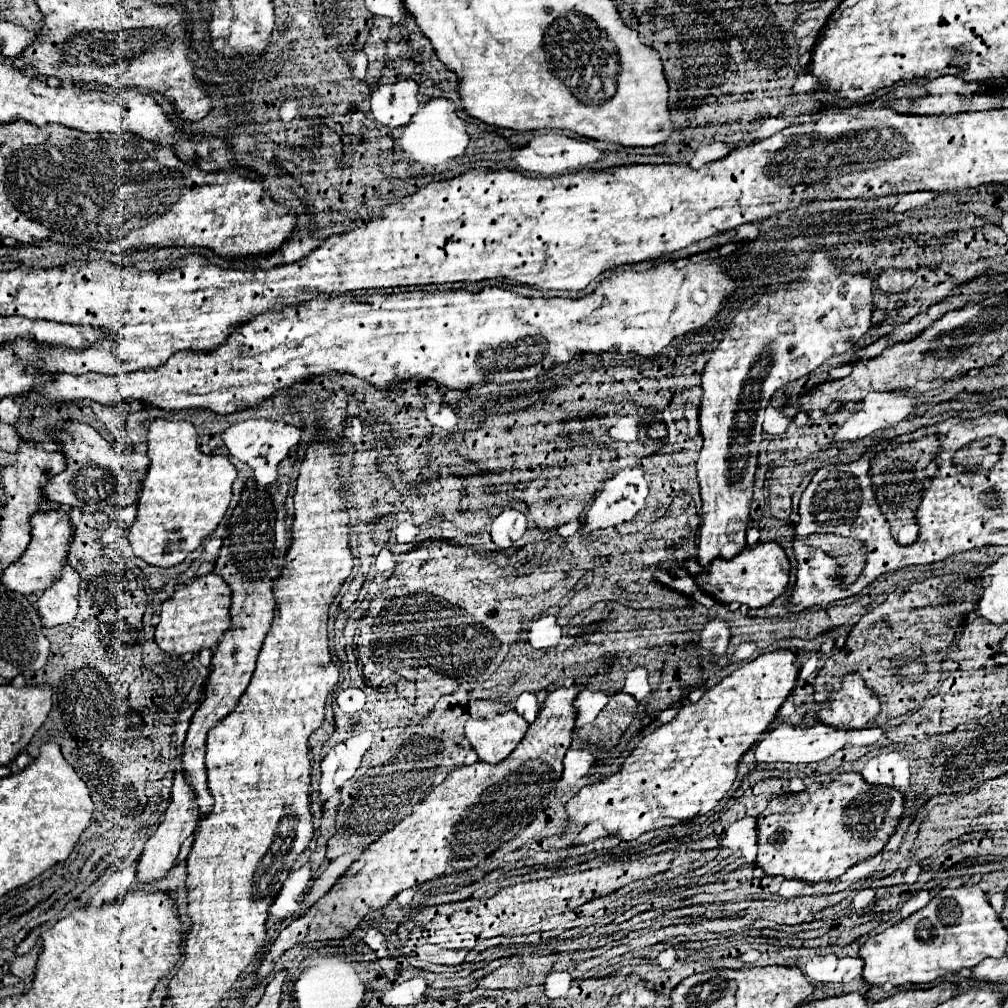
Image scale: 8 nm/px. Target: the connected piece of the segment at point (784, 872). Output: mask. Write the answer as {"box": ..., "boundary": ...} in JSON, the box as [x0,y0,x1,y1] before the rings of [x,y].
{"box":[756,773,904,883],"boundary":[[[844,773],[844,775],[840,775],[836,781],[824,783],[824,785],[820,785],[818,789],[812,789],[812,791],[806,789],[806,791],[796,793],[796,795],[774,797],[774,799],[768,803],[766,811],[764,811],[762,815],[758,815],[758,819],[756,819],[756,821],[758,821],[758,857],[756,857],[756,865],[762,867],[766,875],[782,875],[782,877],[786,877],[786,879],[804,879],[804,881],[812,881],[812,883],[816,883],[816,881],[834,881],[834,879],[838,879],[848,867],[852,867],[854,863],[860,863],[860,861],[864,861],[864,859],[868,859],[868,857],[878,855],[878,853],[884,849],[884,845],[888,843],[888,839],[894,835],[894,831],[896,831],[896,827],[898,827],[898,823],[900,823],[900,819],[902,819],[902,813],[904,813],[904,795],[902,795],[900,791],[896,791],[894,787],[886,787],[886,785],[870,785],[870,783],[866,783],[866,781],[862,779],[860,773]]]}

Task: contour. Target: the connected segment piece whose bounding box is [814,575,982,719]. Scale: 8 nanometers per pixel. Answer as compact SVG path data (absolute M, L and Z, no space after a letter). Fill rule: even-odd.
M940 575L940 577L930 577L926 581L920 581L920 583L912 583L910 587L904 587L904 589L896 589L892 593L888 593L886 601L880 603L878 607L874 607L872 611L868 611L866 615L860 617L860 621L852 627L848 639L846 639L846 645L842 649L838 649L834 655L826 657L824 661L824 667L820 669L818 673L818 691L814 695L814 699L820 703L820 701L826 701L826 693L830 689L836 689L836 685L840 685L840 677L844 673L850 673L850 671L858 671L862 673L864 681L868 687L874 689L874 693L878 693L880 697L880 703L882 703L882 713L880 717L882 719L890 719L890 717L898 717L898 715L904 715L908 711L914 711L918 709L924 699L930 695L930 691L938 685L938 679L940 679L940 673L938 671L926 671L926 677L922 681L898 681L894 679L894 673L892 669L906 663L906 659L910 657L916 657L916 655L926 655L930 659L930 663L938 663L942 661L942 655L938 653L944 653L950 645L950 641L954 639L954 635L960 631L960 623L964 619L966 613L970 613L974 607L976 607L976 601L980 599L982 595L982 589L974 589L972 585L972 579L968 577L962 577L962 575ZM964 581L968 581L968 591L970 591L970 597L966 597L966 585Z

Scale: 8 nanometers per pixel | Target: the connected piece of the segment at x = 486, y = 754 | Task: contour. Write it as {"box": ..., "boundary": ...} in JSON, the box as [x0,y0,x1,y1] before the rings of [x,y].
{"box":[466,711,528,763],"boundary":[[[504,711],[494,719],[468,719],[466,739],[476,749],[480,761],[500,763],[516,749],[528,727],[528,721],[520,713]]]}

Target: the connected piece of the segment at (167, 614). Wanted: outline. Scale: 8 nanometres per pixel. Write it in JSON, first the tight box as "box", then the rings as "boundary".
{"box":[156,573,230,655],"boundary":[[[208,573],[192,579],[188,585],[178,585],[174,595],[162,603],[160,623],[156,627],[156,645],[172,655],[198,653],[200,649],[214,649],[228,629],[228,605],[230,589],[216,573]]]}

